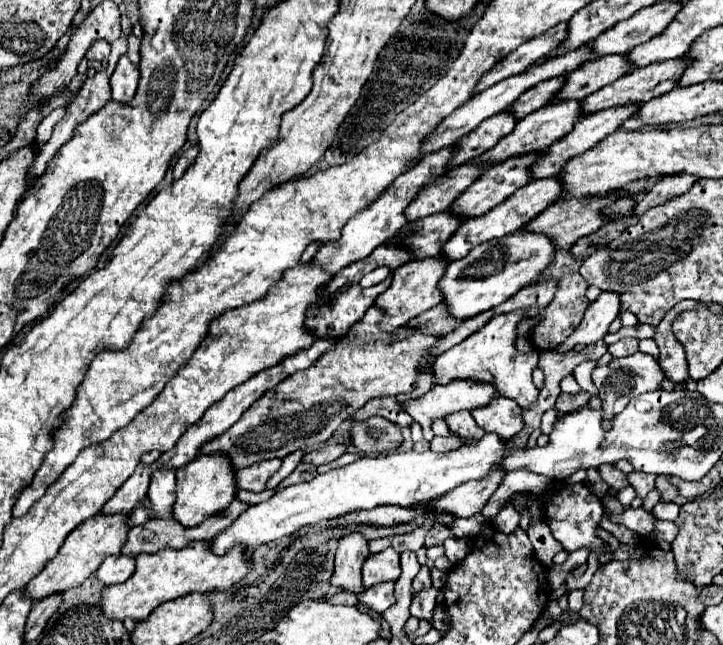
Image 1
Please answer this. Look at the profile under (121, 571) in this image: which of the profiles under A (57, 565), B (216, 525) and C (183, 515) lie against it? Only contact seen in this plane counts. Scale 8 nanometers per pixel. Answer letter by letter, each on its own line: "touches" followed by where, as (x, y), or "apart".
A: touches (104, 559)
B: touches (127, 556)
C: apart

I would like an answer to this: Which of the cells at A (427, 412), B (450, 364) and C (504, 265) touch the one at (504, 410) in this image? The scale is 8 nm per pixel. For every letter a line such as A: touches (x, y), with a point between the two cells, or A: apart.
A: touches (486, 405)
B: touches (512, 400)
C: apart

